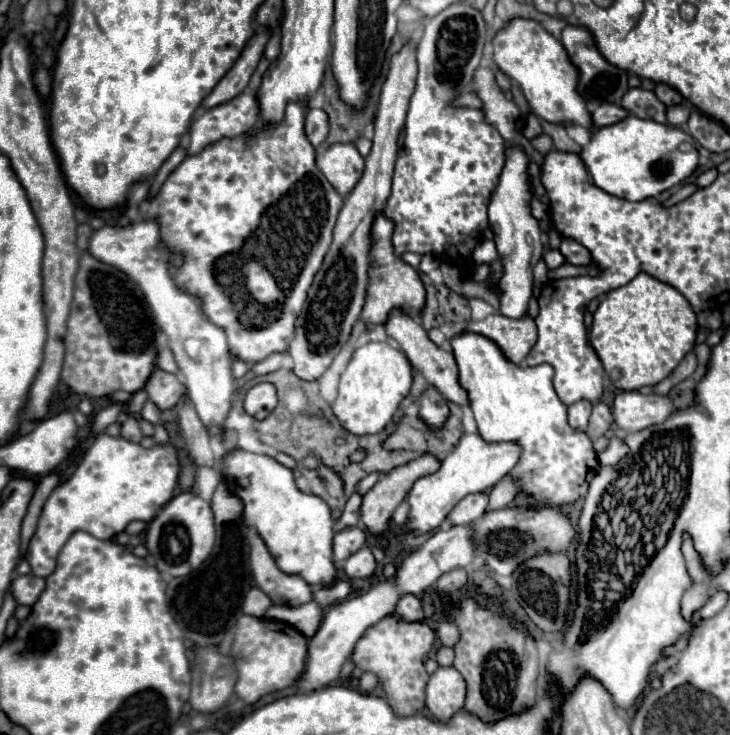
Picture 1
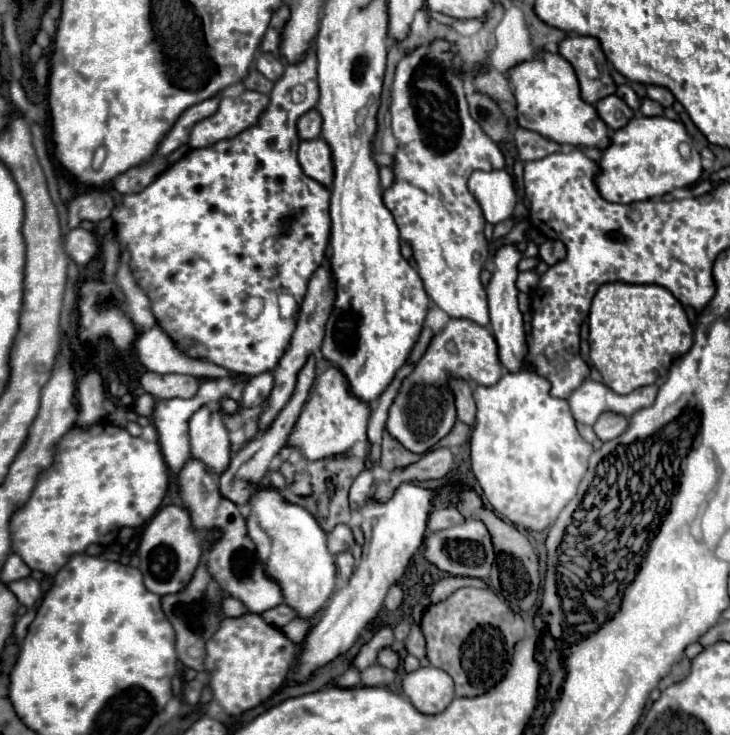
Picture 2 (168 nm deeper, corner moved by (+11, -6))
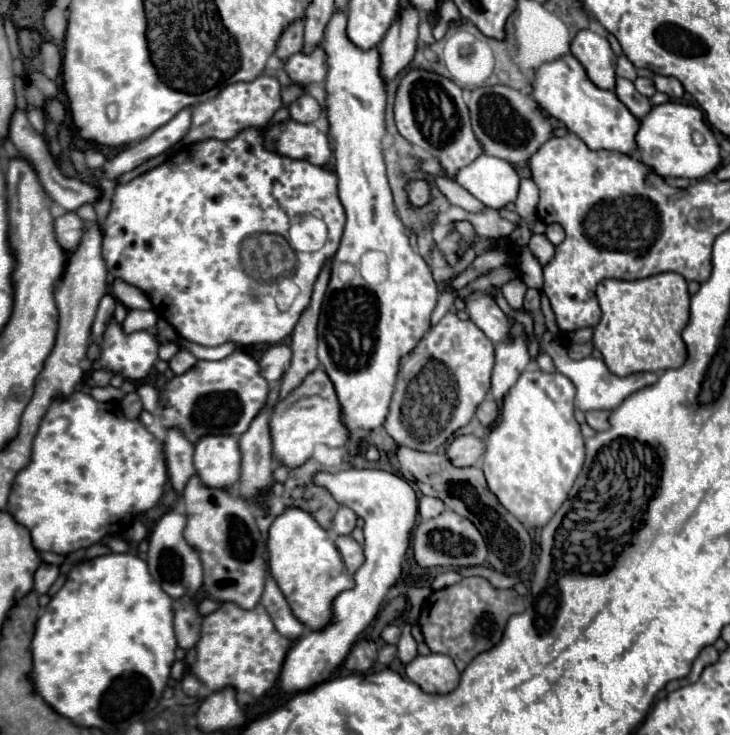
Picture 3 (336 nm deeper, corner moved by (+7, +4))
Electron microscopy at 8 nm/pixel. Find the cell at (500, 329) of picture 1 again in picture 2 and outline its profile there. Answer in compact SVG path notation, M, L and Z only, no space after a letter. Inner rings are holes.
M454 320L436 334L416 364L414 372L402 380L402 386L388 410L386 430L394 440L398 440L406 450L424 454L432 446L436 446L454 426L456 422L456 406L454 392L450 388L450 378L462 378L468 384L478 386L494 386L502 376L502 366L496 358L496 340L488 332L488 328L478 326L470 320ZM454 340L458 346L458 354L452 356L446 350L446 342Z

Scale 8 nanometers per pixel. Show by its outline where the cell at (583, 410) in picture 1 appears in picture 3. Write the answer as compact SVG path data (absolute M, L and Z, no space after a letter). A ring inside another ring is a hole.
M546 332L544 334L544 340L542 340L542 348L552 356L554 360L554 366L560 374L568 376L576 388L576 398L574 398L574 406L580 408L582 412L588 412L588 410L616 410L632 392L638 392L640 388L646 388L646 386L652 386L656 384L658 380L658 374L654 372L642 372L642 374L630 374L626 378L618 378L616 374L612 374L604 360L602 358L582 358L582 360L572 360L566 356L564 348L556 342L556 338Z

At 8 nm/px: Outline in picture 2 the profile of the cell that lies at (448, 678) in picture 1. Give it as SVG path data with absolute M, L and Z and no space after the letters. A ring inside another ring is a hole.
M434 666L418 668L402 678L404 694L422 714L440 714L456 698L452 678Z

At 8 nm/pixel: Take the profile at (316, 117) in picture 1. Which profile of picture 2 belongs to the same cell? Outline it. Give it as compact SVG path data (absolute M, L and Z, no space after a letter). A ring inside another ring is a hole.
M316 108L308 110L306 114L302 114L298 118L298 136L302 140L314 140L314 138L318 138L320 130L322 130L322 118L320 118L320 112Z

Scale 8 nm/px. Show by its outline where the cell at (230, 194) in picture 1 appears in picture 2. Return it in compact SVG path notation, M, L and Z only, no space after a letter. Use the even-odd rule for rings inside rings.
M310 46L306 50L306 58L302 62L286 64L284 76L274 84L274 90L270 92L270 104L268 104L266 112L260 116L260 122L256 126L240 132L238 136L234 136L230 140L220 140L212 146L190 150L184 158L170 164L162 174L158 174L156 180L150 186L146 186L142 192L124 194L122 202L112 210L118 246L120 246L120 250L128 250L128 254L130 254L130 272L132 272L136 284L148 294L148 298L152 302L152 312L154 312L158 324L162 326L162 330L172 338L172 342L180 350L184 350L192 358L208 360L208 362L228 368L230 372L236 372L236 374L256 376L256 374L262 374L264 370L274 370L278 360L282 358L282 354L290 346L290 336L296 328L296 322L288 322L288 320L280 318L280 314L276 310L276 298L278 298L278 294L288 292L298 302L302 302L312 274L316 272L316 268L322 264L322 260L326 256L326 246L328 246L328 238L330 238L330 190L326 186L322 186L320 182L308 178L302 172L300 164L296 162L296 146L300 142L296 122L304 112L314 108L316 102L318 102L316 48ZM298 84L302 84L306 88L306 98L302 102L292 100L292 86L298 86Z

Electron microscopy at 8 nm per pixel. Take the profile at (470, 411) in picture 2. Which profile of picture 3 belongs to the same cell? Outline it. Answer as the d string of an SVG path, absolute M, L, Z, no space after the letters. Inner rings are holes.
M492 398L484 400L484 402L476 408L476 418L478 418L484 426L492 426L494 420L496 420L496 416L498 416L498 404L496 404L496 400L492 400Z

